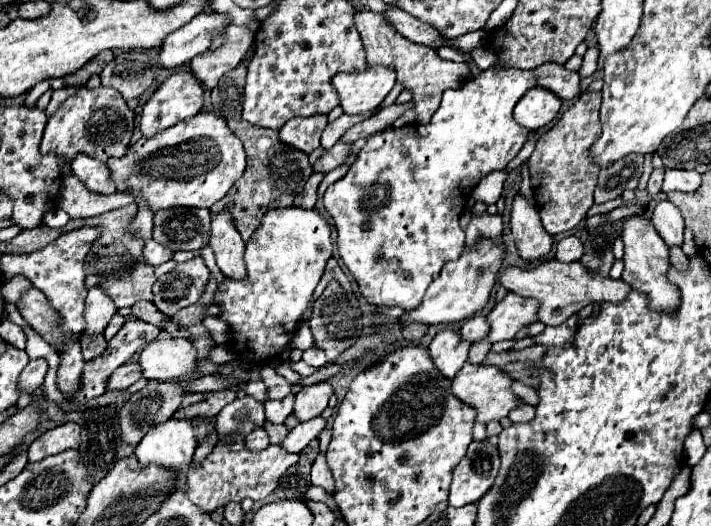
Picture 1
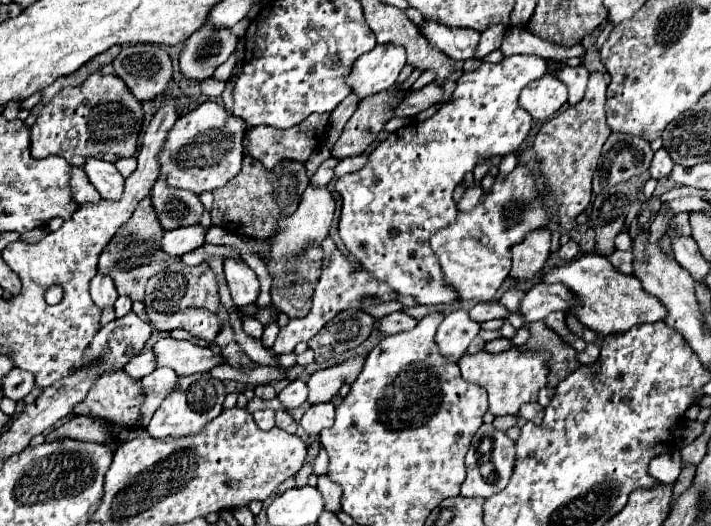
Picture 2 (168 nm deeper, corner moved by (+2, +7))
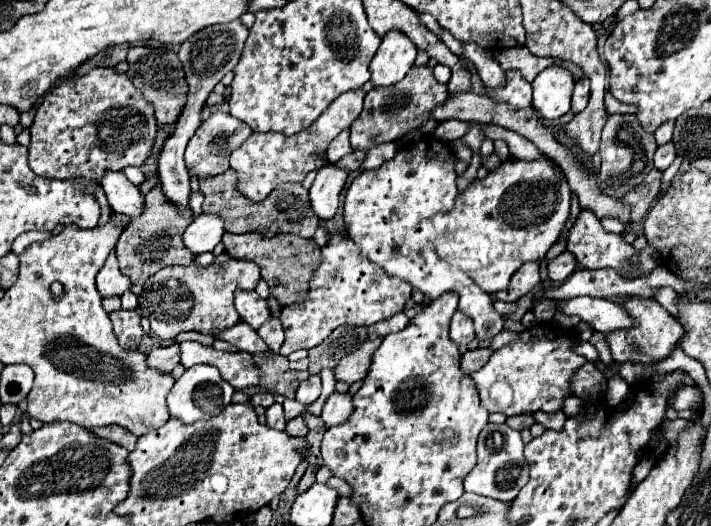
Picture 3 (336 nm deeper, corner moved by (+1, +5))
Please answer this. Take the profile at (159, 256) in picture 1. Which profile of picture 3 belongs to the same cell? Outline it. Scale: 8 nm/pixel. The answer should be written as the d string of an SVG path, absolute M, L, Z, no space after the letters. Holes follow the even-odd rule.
M205 213L197 215L193 219L193 223L183 233L185 247L189 251L193 251L195 255L205 253L205 251L213 251L225 233L223 225L225 223L219 215L205 215Z

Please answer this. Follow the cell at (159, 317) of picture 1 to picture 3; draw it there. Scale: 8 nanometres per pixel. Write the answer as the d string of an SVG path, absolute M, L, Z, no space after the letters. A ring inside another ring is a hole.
M237 323L235 327L221 331L219 339L227 341L227 343L235 345L237 349L243 349L243 351L247 351L251 355L269 351L269 347L263 343L263 339L257 335L257 331L247 327L247 323Z

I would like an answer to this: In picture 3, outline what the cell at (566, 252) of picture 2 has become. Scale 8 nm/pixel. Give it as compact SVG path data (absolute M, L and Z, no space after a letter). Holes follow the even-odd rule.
M563 251L547 265L547 277L551 281L565 281L577 269L577 261L569 251Z

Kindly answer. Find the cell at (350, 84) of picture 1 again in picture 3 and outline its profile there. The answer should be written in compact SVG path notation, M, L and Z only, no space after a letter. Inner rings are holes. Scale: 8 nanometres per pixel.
M389 31L383 37L369 65L371 83L375 87L387 87L399 83L415 63L415 57L417 57L417 47L411 39L407 39L407 35L399 31Z

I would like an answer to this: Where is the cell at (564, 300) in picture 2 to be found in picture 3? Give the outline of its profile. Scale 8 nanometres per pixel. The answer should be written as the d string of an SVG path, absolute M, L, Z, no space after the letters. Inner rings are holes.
M575 297L569 301L555 301L555 307L565 315L577 315L587 321L595 331L611 333L619 329L633 327L631 315L617 303L595 297Z

